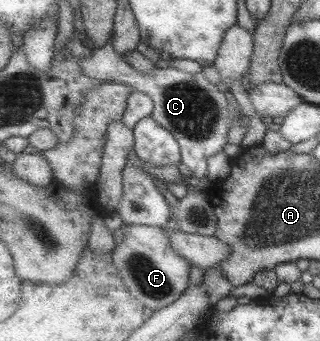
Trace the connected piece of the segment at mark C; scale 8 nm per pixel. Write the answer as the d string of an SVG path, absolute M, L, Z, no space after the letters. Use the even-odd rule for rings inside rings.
M114 32L108 39L108 43L102 48L94 48L93 55L90 57L80 58L83 65L83 72L90 77L103 79L103 81L118 81L119 83L129 85L136 91L147 93L154 101L154 113L151 116L156 119L164 128L172 131L172 134L179 139L181 146L181 155L183 163L190 170L194 177L201 179L203 177L209 179L209 162L212 155L222 152L226 144L226 135L228 133L228 103L224 98L222 91L218 91L216 84L210 83L206 79L203 72L188 73L174 67L169 68L154 68L147 74L141 73L125 61L124 58L117 52L114 45Z

